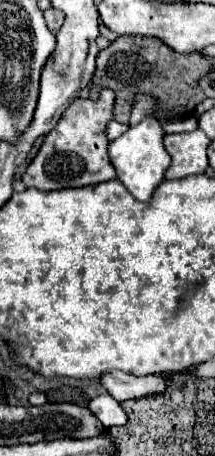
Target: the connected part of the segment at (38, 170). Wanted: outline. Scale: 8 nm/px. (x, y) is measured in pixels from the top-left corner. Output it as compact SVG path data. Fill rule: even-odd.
M101 90L99 100L77 98L61 116L53 132L45 136L37 156L29 162L25 174L21 176L23 184L27 188L49 192L49 190L81 188L81 186L113 180L115 168L107 152L107 146L109 146L107 124L113 120L113 104L115 104L113 90Z

